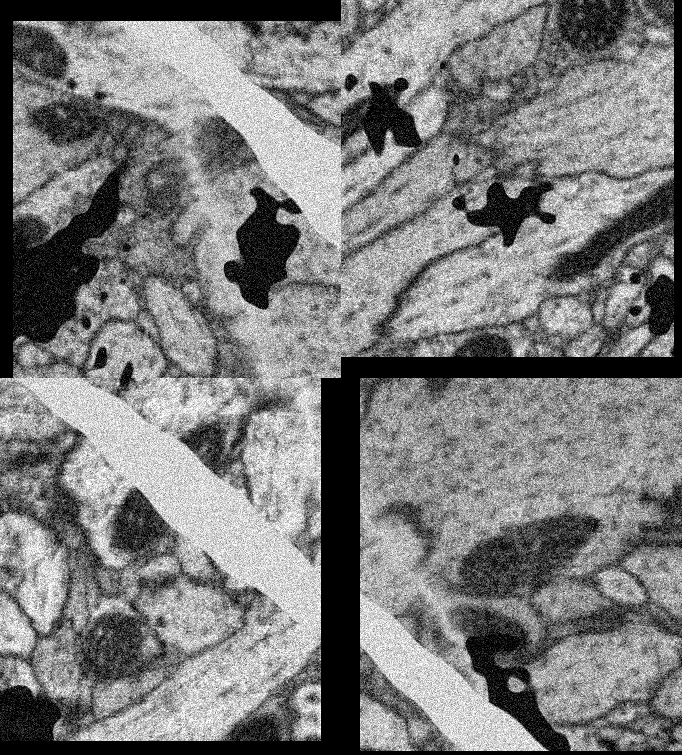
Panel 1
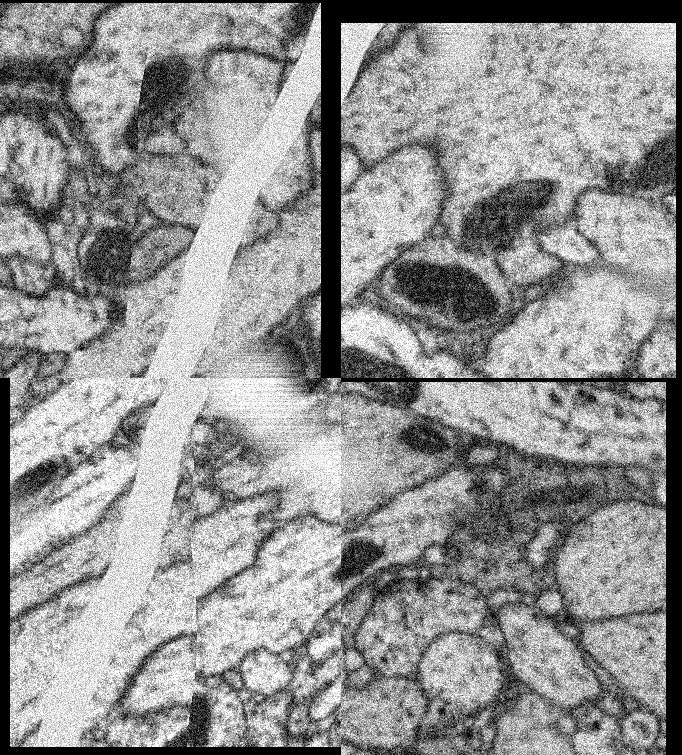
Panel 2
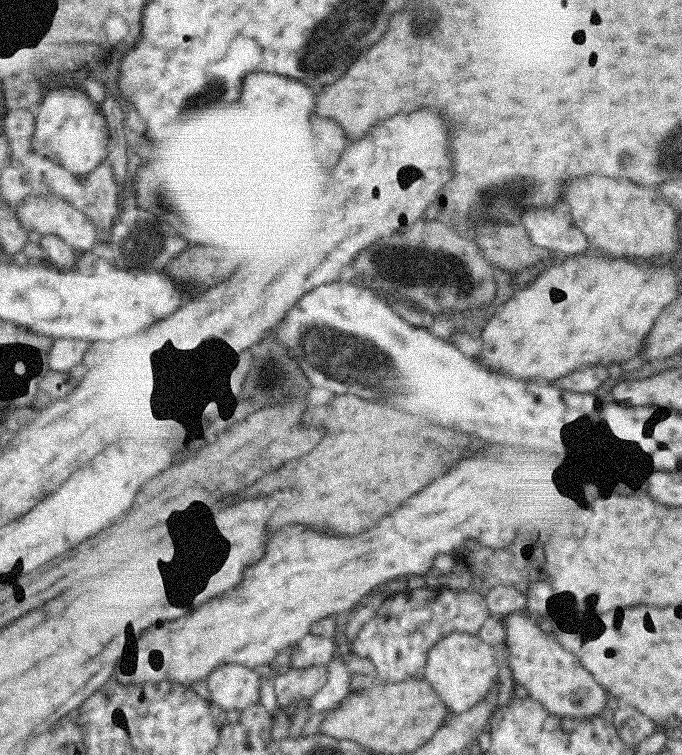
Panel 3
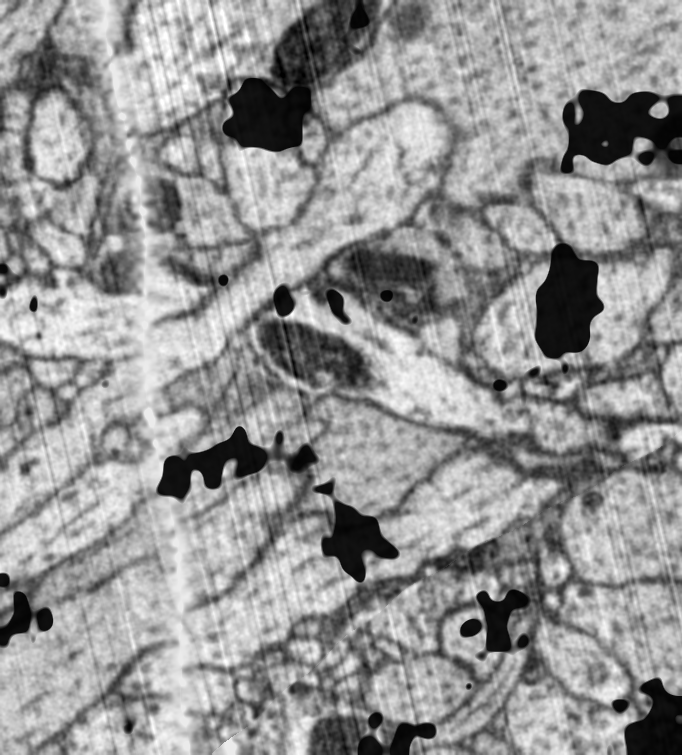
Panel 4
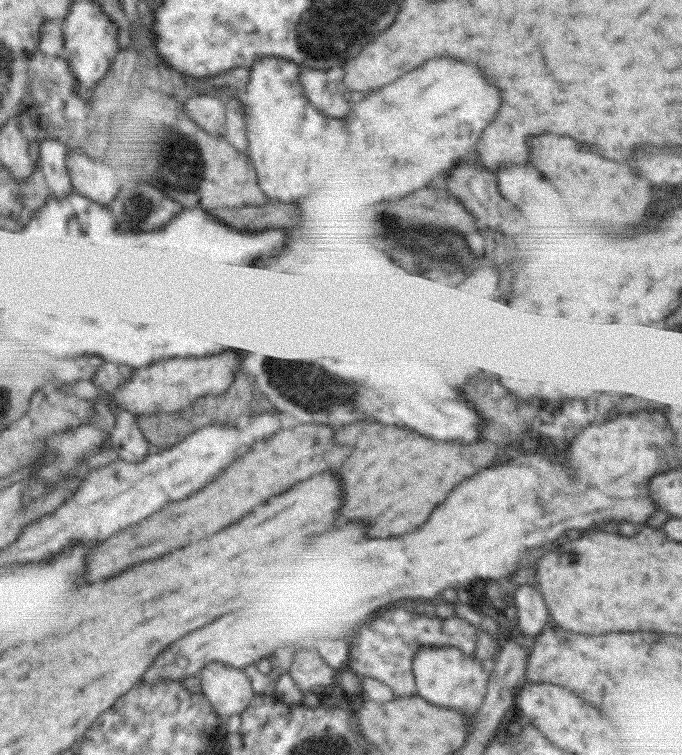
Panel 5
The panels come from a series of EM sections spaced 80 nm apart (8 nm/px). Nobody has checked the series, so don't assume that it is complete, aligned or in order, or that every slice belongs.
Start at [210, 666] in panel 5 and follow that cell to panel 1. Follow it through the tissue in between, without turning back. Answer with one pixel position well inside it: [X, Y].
[565, 317]

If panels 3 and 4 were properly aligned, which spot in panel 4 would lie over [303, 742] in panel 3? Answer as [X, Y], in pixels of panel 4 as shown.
[320, 720]

